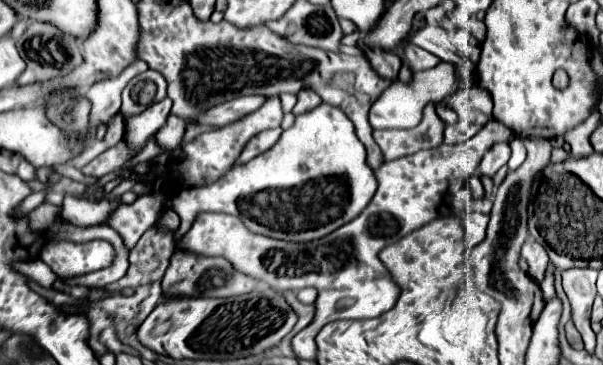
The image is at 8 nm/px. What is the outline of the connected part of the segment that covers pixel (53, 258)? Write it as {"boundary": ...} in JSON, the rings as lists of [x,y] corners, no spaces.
{"boundary":[[[91,240],[83,244],[59,242],[47,244],[41,252],[41,260],[49,264],[59,278],[67,278],[111,266],[115,260],[115,250],[105,240]]]}

